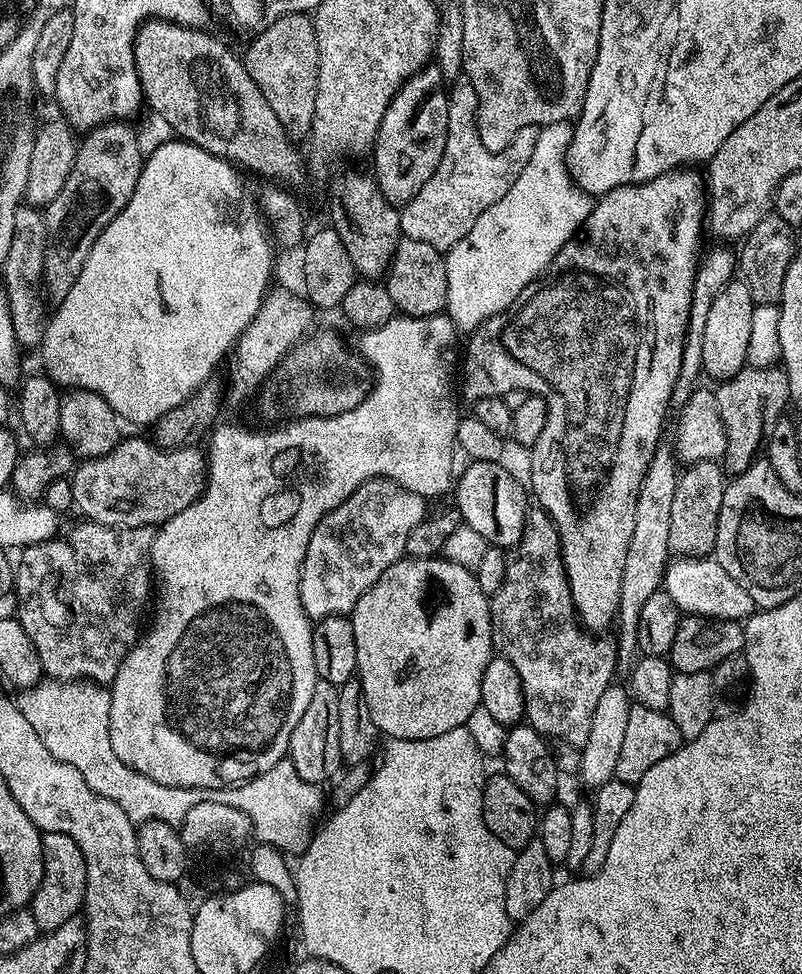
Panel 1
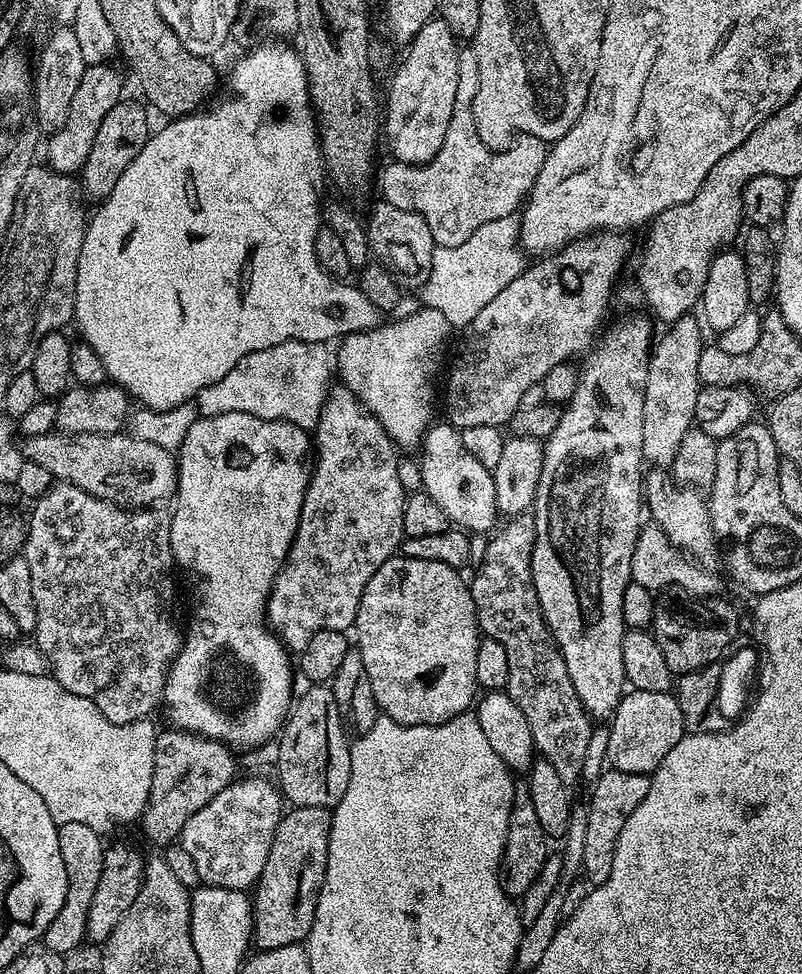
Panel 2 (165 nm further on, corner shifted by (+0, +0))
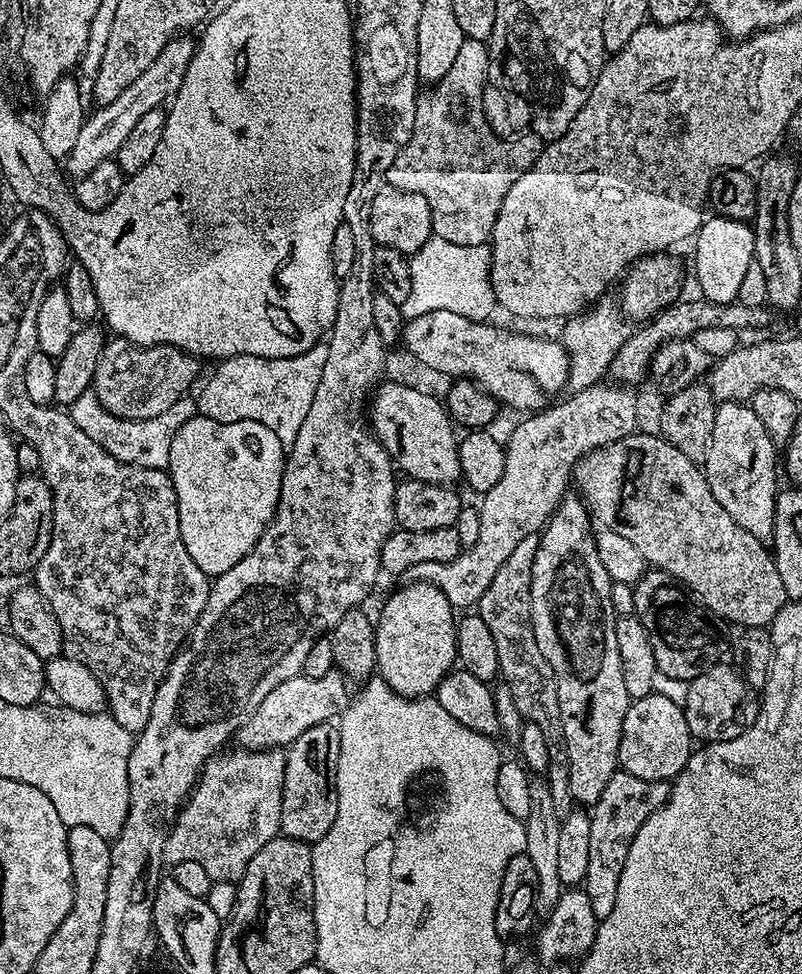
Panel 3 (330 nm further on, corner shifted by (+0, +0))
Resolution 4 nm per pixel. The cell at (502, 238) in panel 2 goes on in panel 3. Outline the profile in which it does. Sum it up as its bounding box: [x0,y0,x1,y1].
[402,234,490,322]

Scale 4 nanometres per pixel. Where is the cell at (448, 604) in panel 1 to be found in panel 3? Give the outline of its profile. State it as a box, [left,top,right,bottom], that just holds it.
[375,580,458,698]

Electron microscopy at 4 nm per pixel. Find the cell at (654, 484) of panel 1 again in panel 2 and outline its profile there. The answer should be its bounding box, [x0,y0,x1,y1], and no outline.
[642,314,702,468]

